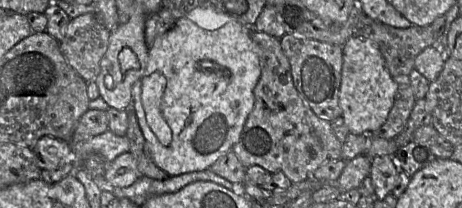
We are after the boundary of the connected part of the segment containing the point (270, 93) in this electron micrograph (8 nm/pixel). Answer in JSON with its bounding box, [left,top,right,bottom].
[232,28,343,183]

